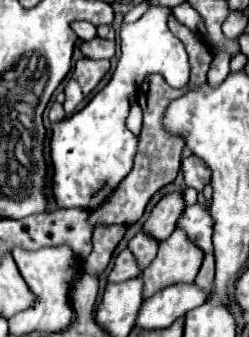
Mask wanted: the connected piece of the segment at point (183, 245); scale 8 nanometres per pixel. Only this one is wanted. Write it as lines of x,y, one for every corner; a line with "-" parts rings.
176,229
166,241
158,245
156,259
142,271
142,297
148,299
168,285
192,283
200,271
202,259
204,253
198,251
190,239
186,239
186,233

